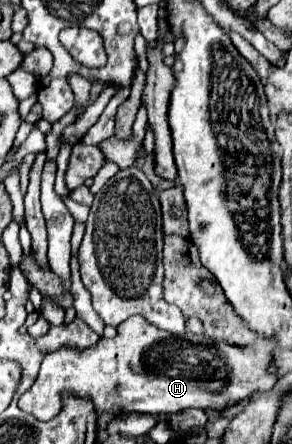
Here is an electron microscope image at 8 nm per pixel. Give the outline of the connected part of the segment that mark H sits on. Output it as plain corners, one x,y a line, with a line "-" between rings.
134,316
126,320
126,324
118,326
116,338
108,340
102,338
90,352
86,350
72,350
60,348
58,352
44,358
40,366
40,374
34,386
20,396
18,408
32,414
38,420
50,420
62,408
62,390
68,390
76,396
88,396
94,400
96,412
146,412
146,414
172,414
182,412
188,408
202,408
202,410
226,410
238,404
248,402
258,392
268,392
276,384
276,376
268,372
270,366
270,348
274,344
264,338
256,338
246,346
234,346
224,340
214,340
206,334
172,334
146,324
142,316

